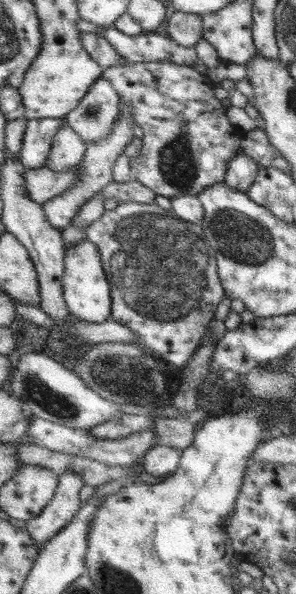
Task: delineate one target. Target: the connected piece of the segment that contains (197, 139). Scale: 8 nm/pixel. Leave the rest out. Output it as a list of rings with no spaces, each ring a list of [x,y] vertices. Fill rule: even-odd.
[[[137,62],[112,66],[104,71],[104,77],[111,81],[122,101],[133,110],[133,118],[144,132],[142,149],[136,157],[130,158],[132,177],[144,186],[149,186],[157,195],[171,200],[176,196],[192,194],[198,196],[209,186],[226,183],[229,162],[244,154],[242,143],[245,131],[229,121],[228,107],[215,97],[216,84],[209,74],[203,74],[200,67],[185,66],[173,62]]]

